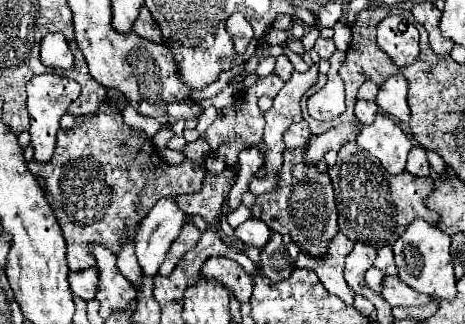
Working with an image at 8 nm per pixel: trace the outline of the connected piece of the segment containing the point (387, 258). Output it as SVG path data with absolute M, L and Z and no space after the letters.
M382 246L380 252L378 252L378 258L374 260L374 266L378 270L382 270L384 274L390 274L390 276L396 276L396 264L394 264L394 254L392 254L392 246Z

